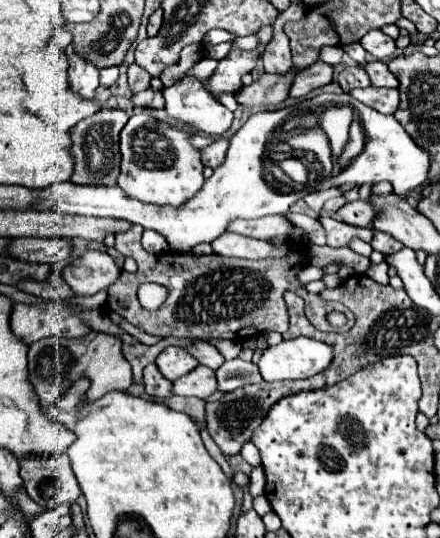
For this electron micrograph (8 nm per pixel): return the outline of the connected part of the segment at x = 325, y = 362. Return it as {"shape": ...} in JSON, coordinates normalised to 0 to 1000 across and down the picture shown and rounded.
{"shape":[[[673,626],[609,645],[591,664],[591,697],[600,708],[700,704],[732,693],[759,667],[759,649],[705,626]]]}

